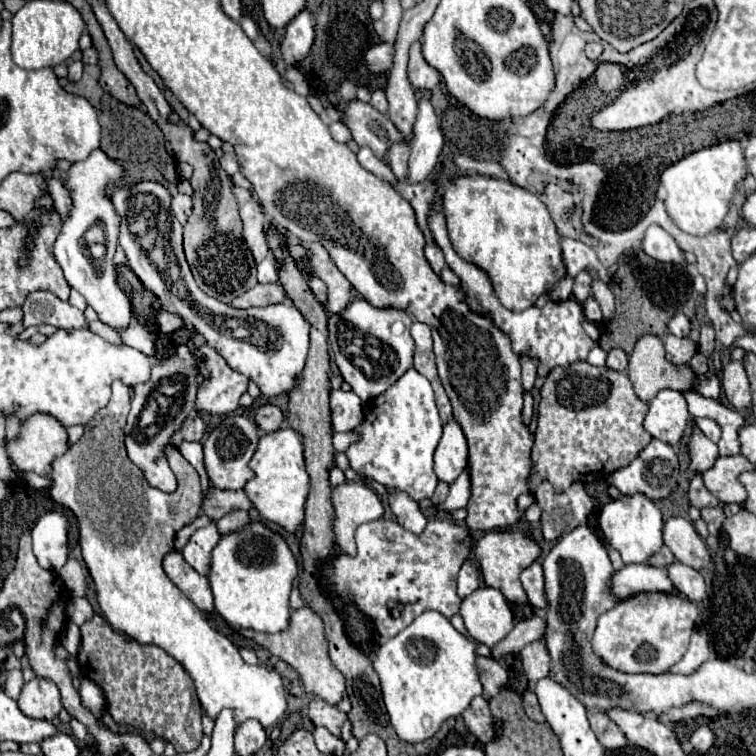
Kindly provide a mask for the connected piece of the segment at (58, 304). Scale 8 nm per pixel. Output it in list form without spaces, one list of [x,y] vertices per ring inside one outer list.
[[[35,291],[27,295],[23,311],[25,327],[47,323],[57,329],[77,329],[87,325],[83,311],[71,307],[67,301],[61,301],[51,291]]]

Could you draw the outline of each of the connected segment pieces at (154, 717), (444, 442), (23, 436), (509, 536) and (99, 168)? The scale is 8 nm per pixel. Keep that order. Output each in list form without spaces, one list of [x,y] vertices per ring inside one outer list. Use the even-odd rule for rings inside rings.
[[[95,613],[89,621],[81,625],[81,647],[77,653],[77,661],[79,661],[81,673],[87,679],[95,681],[105,691],[107,711],[117,725],[131,725],[141,731],[153,731],[155,735],[165,737],[165,741],[173,743],[177,753],[189,753],[199,747],[203,739],[203,725],[201,725],[201,705],[199,705],[193,681],[185,673],[185,669],[161,647],[127,641],[123,633],[111,629],[111,625],[101,615]]]
[[[449,419],[443,425],[443,437],[435,449],[435,473],[441,481],[453,483],[467,467],[467,439],[461,425]]]
[[[31,415],[15,441],[7,443],[11,463],[23,473],[49,477],[49,463],[67,451],[67,429],[51,415]]]
[[[493,531],[485,533],[477,545],[475,545],[475,557],[479,561],[479,567],[483,571],[483,581],[489,587],[501,589],[505,599],[517,605],[527,603],[527,593],[523,591],[523,585],[519,581],[519,575],[525,567],[529,567],[537,557],[541,555],[541,547],[537,545],[535,539],[531,539],[525,531]]]
[[[100,148],[93,150],[87,159],[71,163],[71,169],[67,171],[67,179],[63,181],[63,185],[69,191],[73,205],[71,205],[69,215],[61,223],[61,231],[53,245],[55,261],[61,265],[69,287],[77,289],[85,297],[87,305],[91,305],[95,309],[99,319],[105,325],[115,327],[115,329],[127,327],[129,319],[131,319],[131,303],[129,303],[127,295],[117,285],[117,273],[115,273],[117,265],[113,263],[113,255],[115,255],[115,249],[119,243],[117,239],[119,239],[121,219],[109,199],[109,189],[115,187],[123,177],[125,177],[125,169],[119,163],[115,163],[113,159],[109,159]],[[96,222],[105,227],[105,255],[101,259],[93,259],[89,255],[87,241],[83,237],[85,232]]]

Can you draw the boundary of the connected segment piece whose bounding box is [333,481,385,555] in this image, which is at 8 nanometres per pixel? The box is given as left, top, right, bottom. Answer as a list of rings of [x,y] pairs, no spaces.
[[[343,483],[333,487],[333,507],[335,507],[335,535],[337,545],[343,553],[355,555],[355,529],[363,523],[375,521],[383,515],[383,503],[379,495],[365,483]]]

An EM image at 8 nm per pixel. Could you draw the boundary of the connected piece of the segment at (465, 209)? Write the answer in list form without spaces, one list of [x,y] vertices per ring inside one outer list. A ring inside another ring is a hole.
[[[463,175],[453,185],[443,189],[443,213],[447,217],[447,233],[453,249],[463,259],[475,263],[489,273],[499,301],[511,311],[523,311],[535,305],[537,297],[547,293],[559,279],[565,277],[565,263],[561,257],[561,243],[555,223],[539,197],[511,181],[501,181],[485,175]]]

